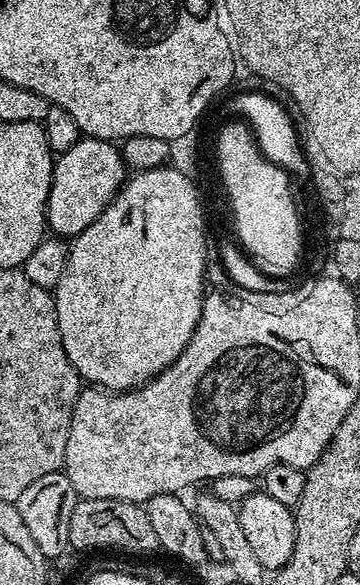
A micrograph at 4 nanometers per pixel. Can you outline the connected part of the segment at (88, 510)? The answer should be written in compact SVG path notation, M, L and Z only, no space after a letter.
M79 499L73 505L73 517L69 517L69 544L74 550L86 553L90 547L107 553L122 553L127 557L147 557L150 551L160 550L157 533L149 522L146 510L140 504L113 501L112 499Z

